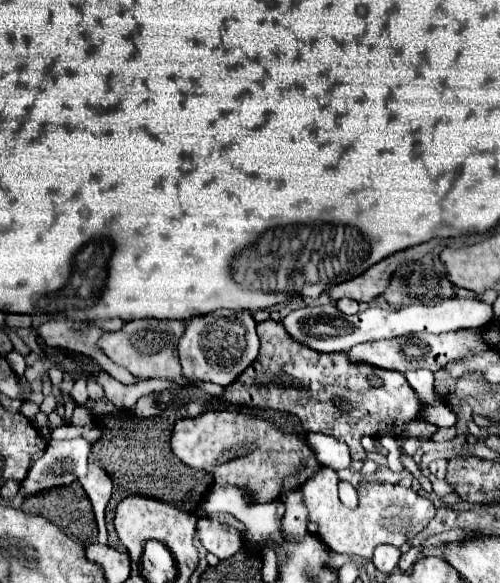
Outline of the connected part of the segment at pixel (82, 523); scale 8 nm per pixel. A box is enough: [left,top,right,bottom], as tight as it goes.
[21,481,97,547]

